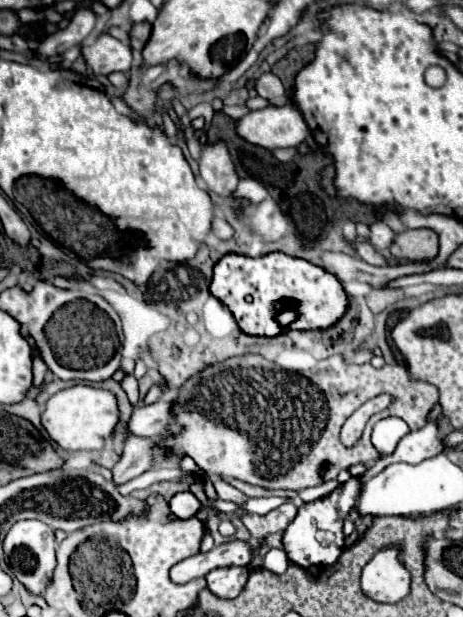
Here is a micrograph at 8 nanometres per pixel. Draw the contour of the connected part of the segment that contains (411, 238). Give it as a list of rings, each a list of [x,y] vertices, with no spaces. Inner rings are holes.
[[[405,230],[397,234],[395,244],[391,244],[391,256],[395,260],[415,260],[425,262],[437,256],[439,242],[431,230]]]

